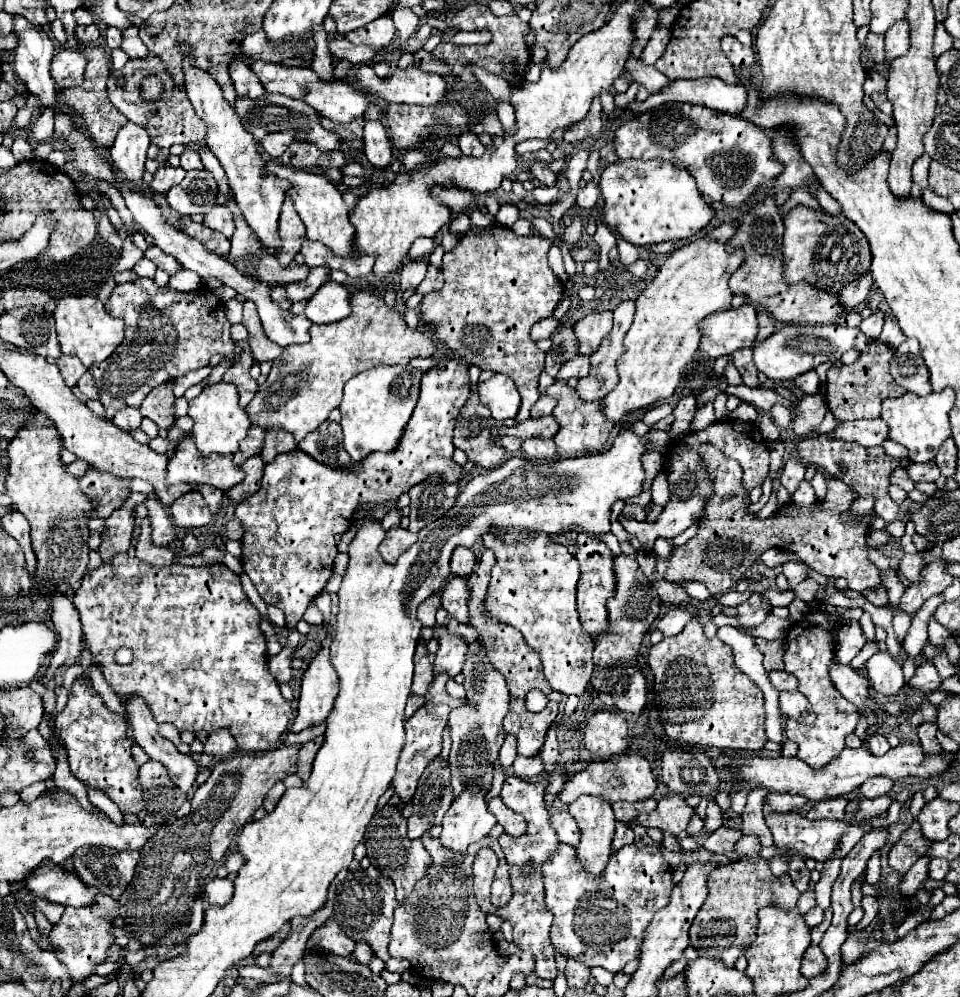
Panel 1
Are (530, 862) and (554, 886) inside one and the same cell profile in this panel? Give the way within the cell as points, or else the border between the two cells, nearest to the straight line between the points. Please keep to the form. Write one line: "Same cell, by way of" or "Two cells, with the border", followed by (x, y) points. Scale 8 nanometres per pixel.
Two cells, with the border (551, 926), (554, 914), (547, 908), (545, 902), (541, 866), (549, 859), (549, 856), (553, 855), (553, 852), (557, 851), (560, 843)

